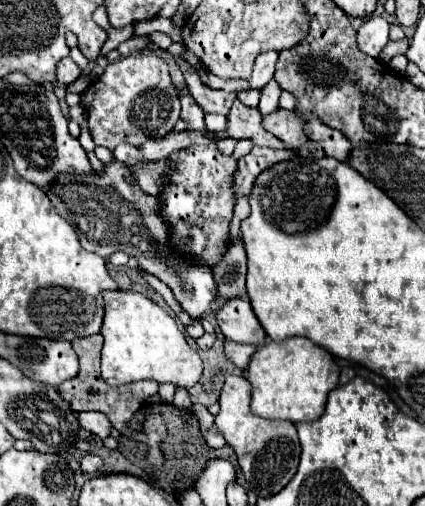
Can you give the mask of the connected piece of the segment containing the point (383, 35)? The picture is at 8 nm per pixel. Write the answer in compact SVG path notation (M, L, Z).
M371 16L369 20L363 22L363 26L357 32L357 44L361 52L365 52L367 56L379 58L387 42L389 42L389 22L385 18Z

